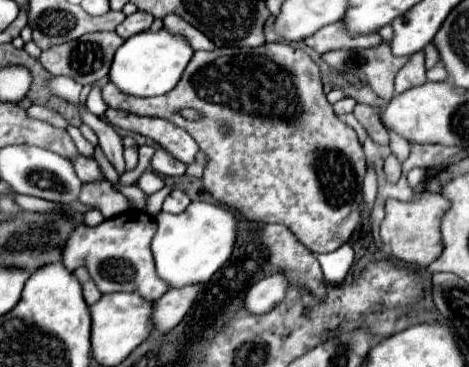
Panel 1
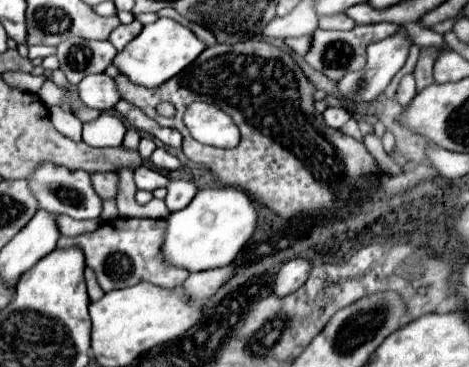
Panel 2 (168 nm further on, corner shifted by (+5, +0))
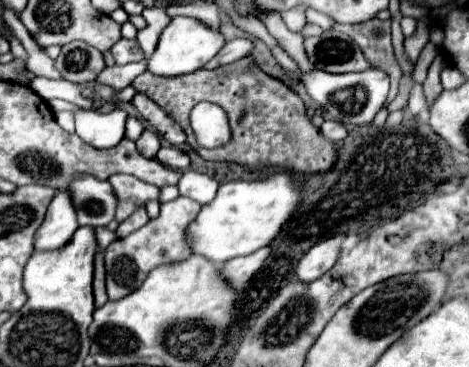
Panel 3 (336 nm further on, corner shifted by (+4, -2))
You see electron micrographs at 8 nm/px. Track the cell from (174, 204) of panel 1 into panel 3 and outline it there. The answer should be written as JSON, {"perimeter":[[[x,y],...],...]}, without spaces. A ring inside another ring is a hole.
{"perimeter":[[[186,171],[178,183],[178,189],[180,189],[180,195],[206,205],[214,199],[214,195],[218,191],[218,181],[214,181],[206,173]]]}

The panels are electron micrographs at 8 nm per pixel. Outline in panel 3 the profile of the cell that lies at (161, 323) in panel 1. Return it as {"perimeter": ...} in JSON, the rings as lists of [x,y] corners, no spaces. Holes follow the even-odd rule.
{"perimeter":[[[262,247],[256,253],[250,253],[244,257],[234,257],[222,265],[222,275],[226,279],[230,279],[235,290],[243,292],[252,281],[252,275],[264,265],[264,261],[270,257],[270,253],[272,253],[270,247]]]}

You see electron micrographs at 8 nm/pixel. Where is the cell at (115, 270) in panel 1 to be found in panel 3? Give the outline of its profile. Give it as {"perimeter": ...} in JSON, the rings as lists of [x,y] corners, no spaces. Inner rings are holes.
{"perimeter":[[[178,197],[174,201],[162,203],[162,211],[158,219],[148,221],[142,229],[130,233],[126,239],[116,239],[106,249],[106,287],[110,301],[118,301],[130,291],[136,291],[148,273],[164,263],[174,263],[190,257],[190,245],[188,245],[188,225],[196,219],[198,211],[202,209],[200,203],[194,203],[192,199]]]}

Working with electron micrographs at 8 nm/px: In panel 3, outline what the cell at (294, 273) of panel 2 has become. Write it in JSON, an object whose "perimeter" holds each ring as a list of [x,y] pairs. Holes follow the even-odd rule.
{"perimeter":[[[338,233],[330,239],[324,239],[320,243],[316,243],[300,261],[298,269],[296,269],[296,277],[302,281],[312,281],[318,279],[320,275],[324,275],[330,267],[334,267],[334,263],[340,257],[340,249],[342,249],[342,241],[346,235]]]}

